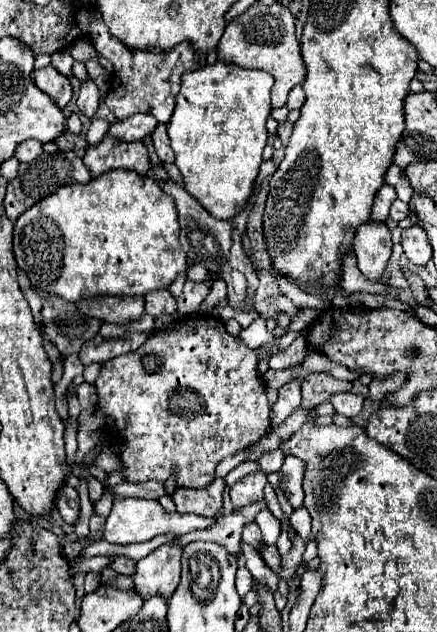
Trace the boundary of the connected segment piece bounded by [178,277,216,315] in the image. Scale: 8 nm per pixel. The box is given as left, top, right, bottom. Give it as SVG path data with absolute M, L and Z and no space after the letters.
M208 277L208 281L196 283L196 281L186 281L184 283L184 291L178 297L178 313L180 315L188 315L188 313L196 313L200 303L204 301L204 297L210 293L212 283L216 277Z

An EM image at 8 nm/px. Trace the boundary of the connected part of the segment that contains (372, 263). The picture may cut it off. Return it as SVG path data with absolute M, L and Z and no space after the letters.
M378 221L360 225L354 235L352 249L356 253L358 269L362 271L362 275L378 281L392 255L392 239L388 227Z

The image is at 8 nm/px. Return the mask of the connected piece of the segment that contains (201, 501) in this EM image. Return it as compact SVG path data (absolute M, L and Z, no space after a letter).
M214 479L208 487L202 487L202 489L178 487L170 497L178 513L214 517L222 507L222 491L224 491L224 479Z

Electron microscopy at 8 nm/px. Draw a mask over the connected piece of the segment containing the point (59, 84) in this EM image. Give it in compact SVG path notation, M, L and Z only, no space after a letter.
M46 65L46 67L42 67L42 69L34 69L34 71L32 71L32 81L34 81L44 93L48 93L62 109L64 109L66 103L72 99L70 79L64 77L62 73L58 73L52 65Z

